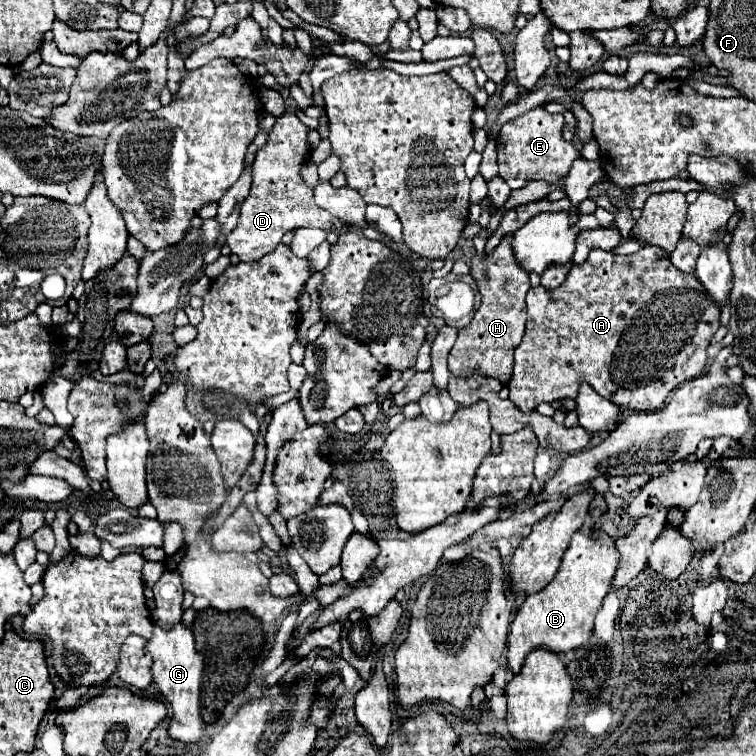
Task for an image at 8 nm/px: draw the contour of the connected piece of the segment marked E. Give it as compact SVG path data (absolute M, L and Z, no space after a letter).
M535 108L525 116L507 122L497 138L497 162L499 176L509 184L511 190L523 186L531 180L543 180L547 184L557 184L569 174L569 166L579 158L579 150L565 142L561 136L563 116L553 116L545 108Z

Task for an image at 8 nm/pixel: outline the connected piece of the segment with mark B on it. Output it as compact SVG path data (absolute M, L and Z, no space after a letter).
M587 530L575 532L567 552L563 554L559 572L551 584L525 598L523 606L517 610L515 620L511 622L509 642L507 642L507 666L517 674L527 654L535 648L545 648L555 654L565 654L569 650L581 648L587 644L593 632L593 620L603 604L603 598L609 592L611 580L615 576L619 554L613 546L613 540L597 530L589 534Z

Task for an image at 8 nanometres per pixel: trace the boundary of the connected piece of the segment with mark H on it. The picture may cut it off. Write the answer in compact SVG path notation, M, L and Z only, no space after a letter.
M505 236L493 254L485 258L473 258L471 276L477 280L483 300L473 320L459 330L459 338L449 354L449 370L453 376L469 376L473 372L481 372L489 378L497 378L501 384L507 384L511 378L513 350L525 332L525 294L531 288L529 276L521 270L513 256L511 240L513 236Z

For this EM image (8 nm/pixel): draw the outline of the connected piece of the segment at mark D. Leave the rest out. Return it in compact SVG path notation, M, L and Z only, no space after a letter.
M285 112L277 118L275 126L269 132L269 142L257 152L253 164L253 182L251 192L241 206L239 224L227 236L227 246L233 254L239 256L241 262L259 260L269 254L283 238L283 234L297 230L297 228L321 228L341 230L347 226L341 218L331 216L327 210L319 208L313 200L313 190L301 178L301 164L309 160L309 146L307 146L309 128L297 120L295 114Z

